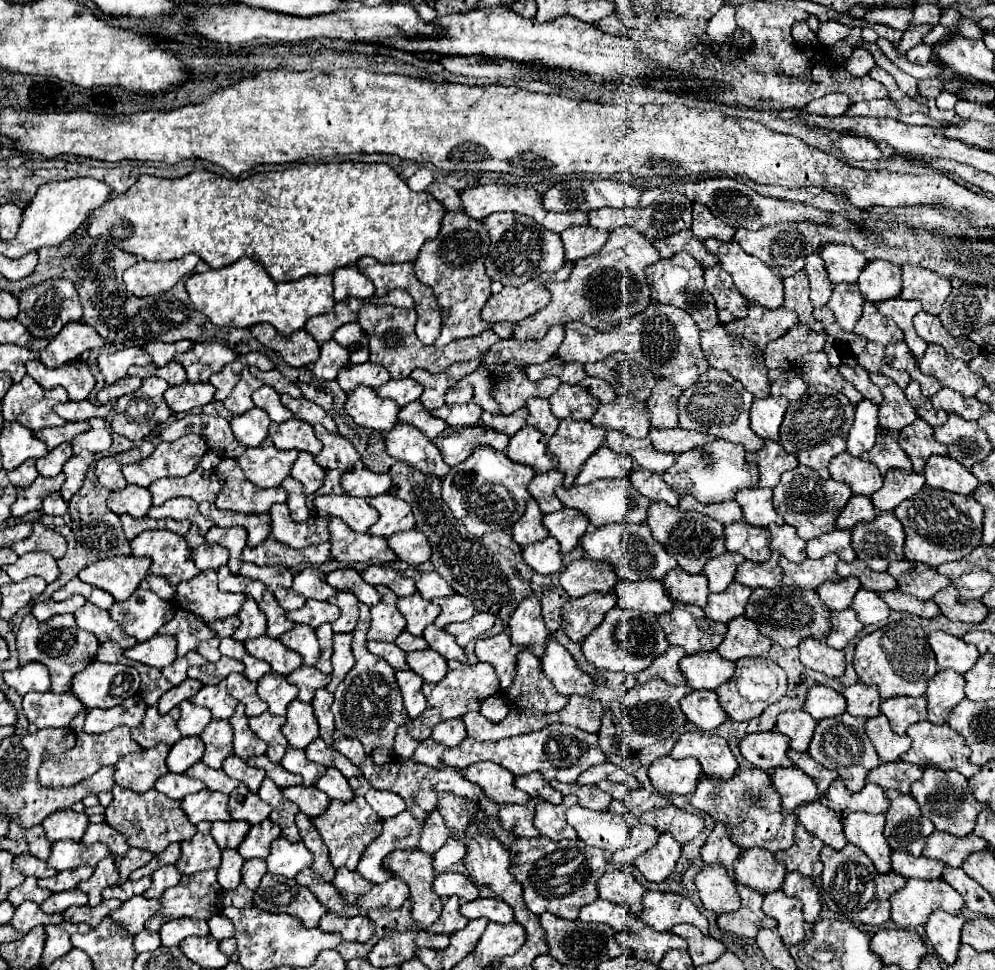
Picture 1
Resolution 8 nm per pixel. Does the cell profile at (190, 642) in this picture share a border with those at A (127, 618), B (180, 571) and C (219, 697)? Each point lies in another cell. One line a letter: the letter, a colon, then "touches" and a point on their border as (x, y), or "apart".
A: touches (167, 622)
B: apart
C: apart

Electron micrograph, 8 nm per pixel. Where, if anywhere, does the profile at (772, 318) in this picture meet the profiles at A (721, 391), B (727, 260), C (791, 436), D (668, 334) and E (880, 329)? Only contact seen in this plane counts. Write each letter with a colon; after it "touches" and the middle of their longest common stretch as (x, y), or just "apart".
A: apart
B: touches (765, 306)
C: apart
D: apart
E: apart

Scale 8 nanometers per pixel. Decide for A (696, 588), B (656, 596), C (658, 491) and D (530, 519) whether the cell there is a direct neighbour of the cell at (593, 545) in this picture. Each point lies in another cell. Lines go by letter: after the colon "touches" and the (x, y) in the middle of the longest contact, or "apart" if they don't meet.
A: touches (669, 570)
B: touches (641, 579)
C: apart
D: apart

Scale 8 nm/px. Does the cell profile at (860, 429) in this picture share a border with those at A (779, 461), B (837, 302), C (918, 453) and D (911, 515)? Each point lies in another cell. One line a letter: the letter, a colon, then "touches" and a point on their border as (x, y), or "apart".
A: apart
B: apart
C: apart
D: apart

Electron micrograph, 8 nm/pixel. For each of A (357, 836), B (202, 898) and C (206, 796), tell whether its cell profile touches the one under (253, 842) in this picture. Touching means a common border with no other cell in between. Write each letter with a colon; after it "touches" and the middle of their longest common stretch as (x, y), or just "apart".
A: apart
B: apart
C: apart

